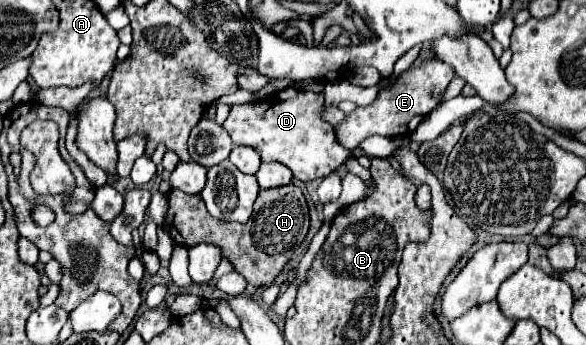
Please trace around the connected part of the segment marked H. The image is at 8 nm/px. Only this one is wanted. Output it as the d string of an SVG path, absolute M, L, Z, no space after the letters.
M284 185L276 189L260 189L254 203L254 213L248 223L226 223L210 217L200 195L188 195L180 189L168 191L168 213L164 219L164 229L174 243L182 247L192 247L198 243L218 245L222 257L234 265L234 271L244 275L248 285L268 287L282 273L284 265L294 255L296 247L304 241L308 233L308 205L302 189L296 185Z

